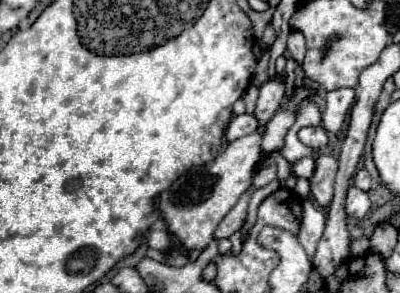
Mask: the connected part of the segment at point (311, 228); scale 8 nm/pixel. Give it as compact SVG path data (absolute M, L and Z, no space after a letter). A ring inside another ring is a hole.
M304 200L302 202L302 226L298 232L298 240L302 246L306 246L306 254L312 258L316 254L316 246L320 242L320 236L324 232L326 214L316 202Z

